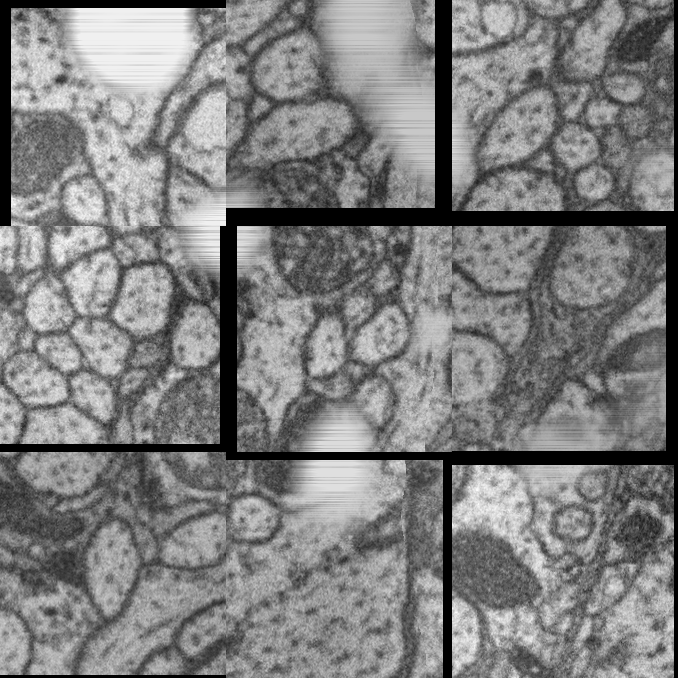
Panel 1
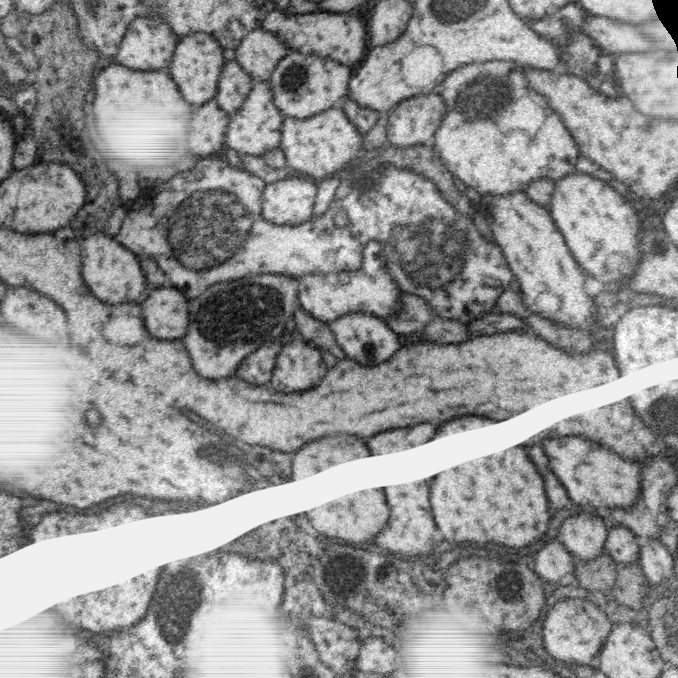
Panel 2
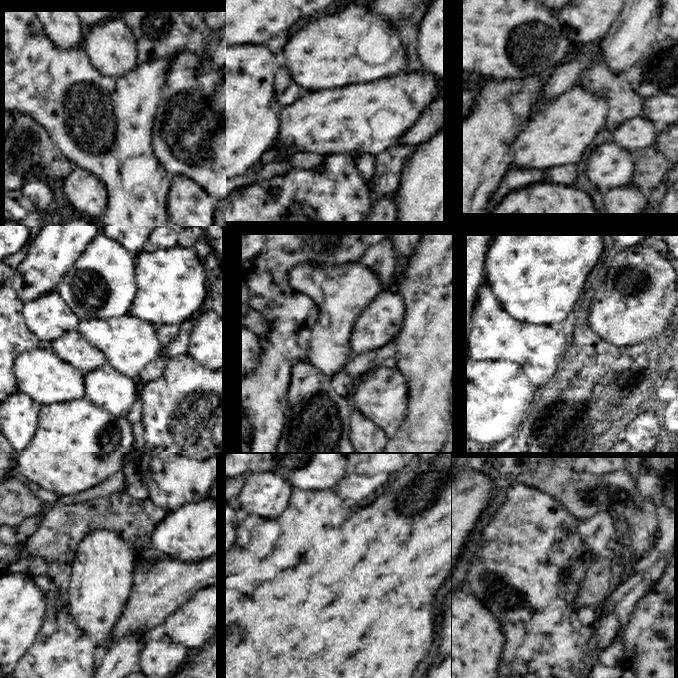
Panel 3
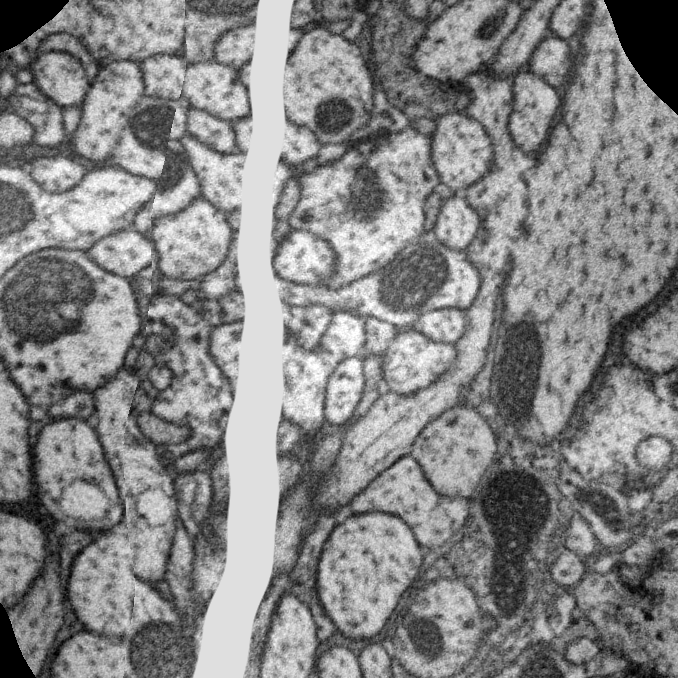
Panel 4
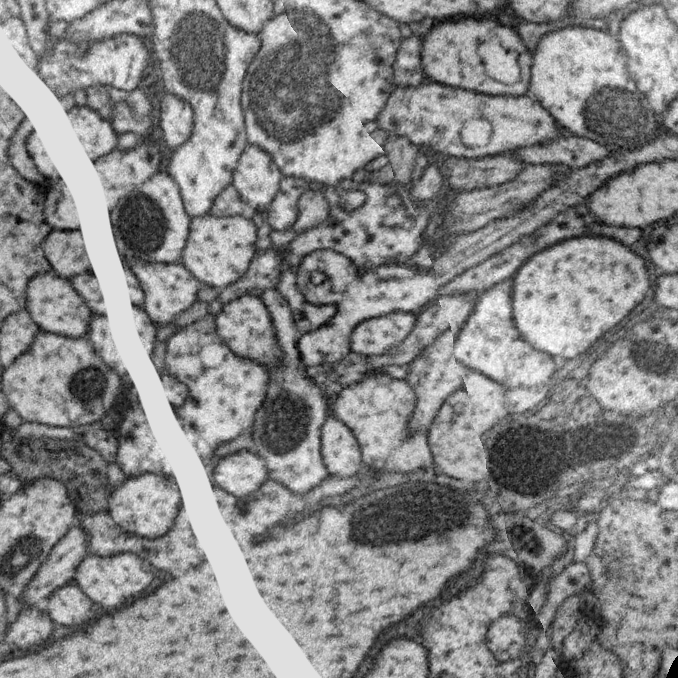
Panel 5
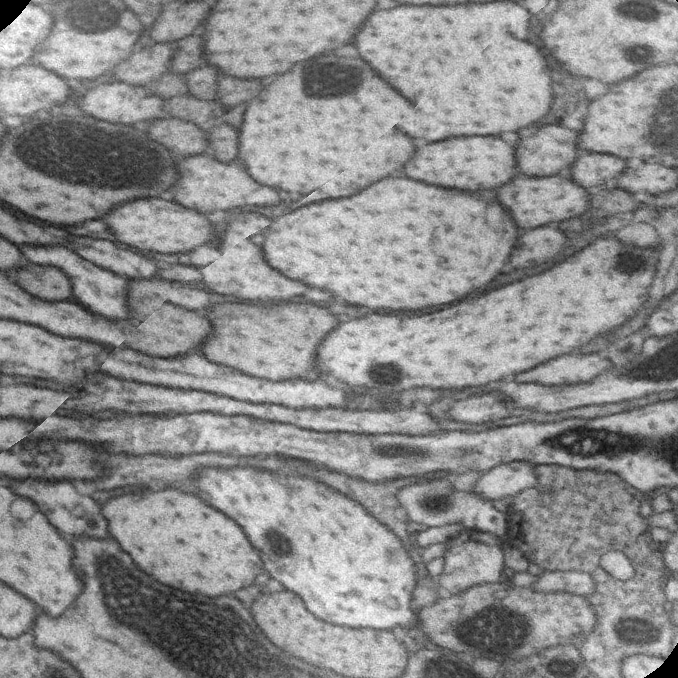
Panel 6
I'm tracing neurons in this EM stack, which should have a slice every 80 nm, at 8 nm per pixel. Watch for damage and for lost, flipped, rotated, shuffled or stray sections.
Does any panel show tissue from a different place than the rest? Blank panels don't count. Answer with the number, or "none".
6

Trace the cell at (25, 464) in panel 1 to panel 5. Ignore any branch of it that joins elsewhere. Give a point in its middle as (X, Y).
(61, 383)

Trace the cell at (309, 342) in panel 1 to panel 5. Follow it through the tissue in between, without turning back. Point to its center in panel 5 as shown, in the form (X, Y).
(361, 295)

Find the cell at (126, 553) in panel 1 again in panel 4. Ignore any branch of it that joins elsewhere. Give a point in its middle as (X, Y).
(463, 39)

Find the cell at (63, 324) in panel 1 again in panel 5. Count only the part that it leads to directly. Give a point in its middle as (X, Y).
(66, 250)

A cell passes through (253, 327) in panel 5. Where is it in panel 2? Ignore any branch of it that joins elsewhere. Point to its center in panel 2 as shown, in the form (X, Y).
(288, 202)

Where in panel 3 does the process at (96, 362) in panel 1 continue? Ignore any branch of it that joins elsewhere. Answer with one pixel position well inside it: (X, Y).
(129, 343)

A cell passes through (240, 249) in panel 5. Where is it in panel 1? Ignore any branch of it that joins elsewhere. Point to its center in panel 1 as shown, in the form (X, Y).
(145, 306)

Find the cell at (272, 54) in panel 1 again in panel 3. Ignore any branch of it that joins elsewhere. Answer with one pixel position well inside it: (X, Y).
(345, 48)

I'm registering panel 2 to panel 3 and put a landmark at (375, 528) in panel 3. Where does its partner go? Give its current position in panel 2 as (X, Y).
(173, 431)

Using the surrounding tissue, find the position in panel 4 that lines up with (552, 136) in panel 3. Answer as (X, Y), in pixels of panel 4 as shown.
(290, 631)

